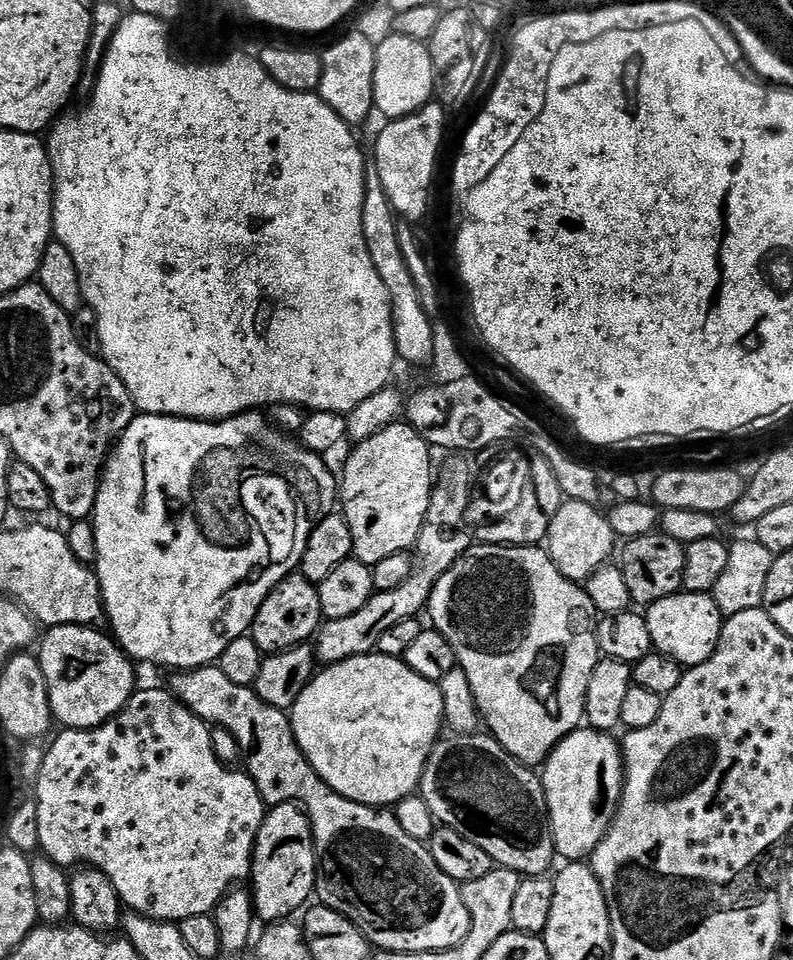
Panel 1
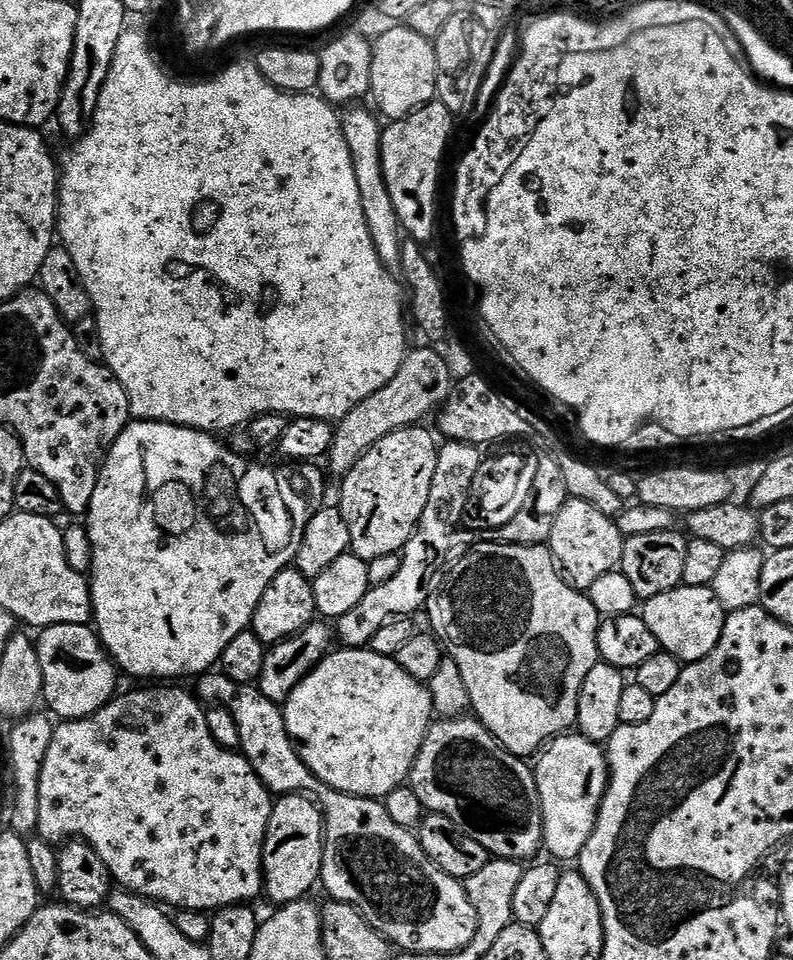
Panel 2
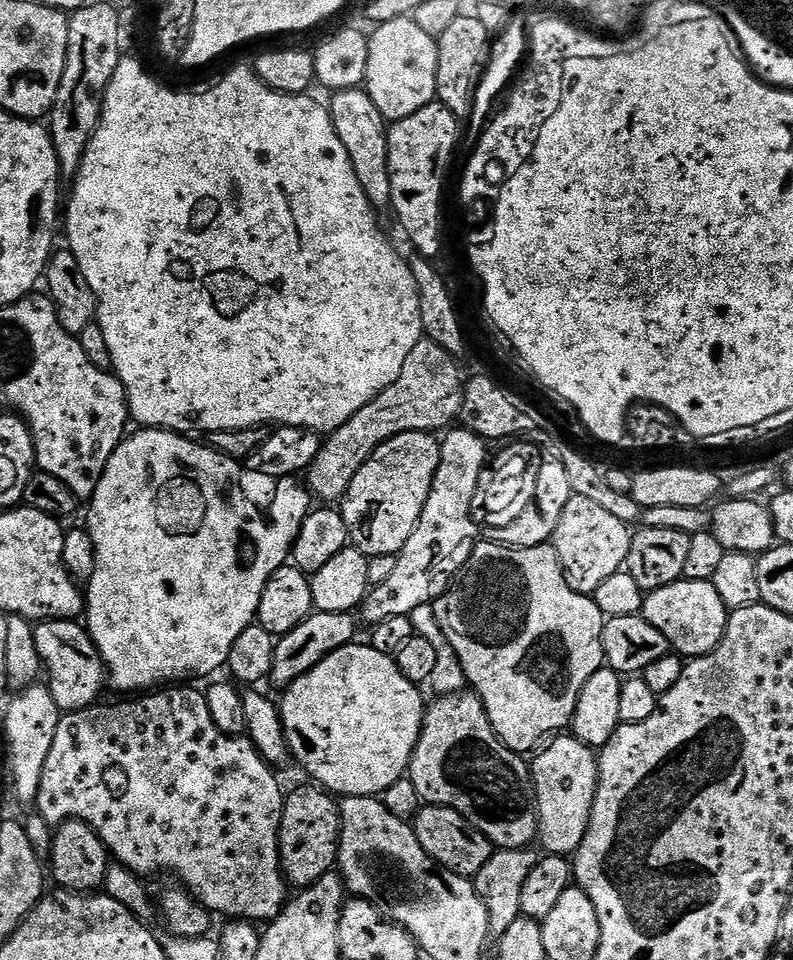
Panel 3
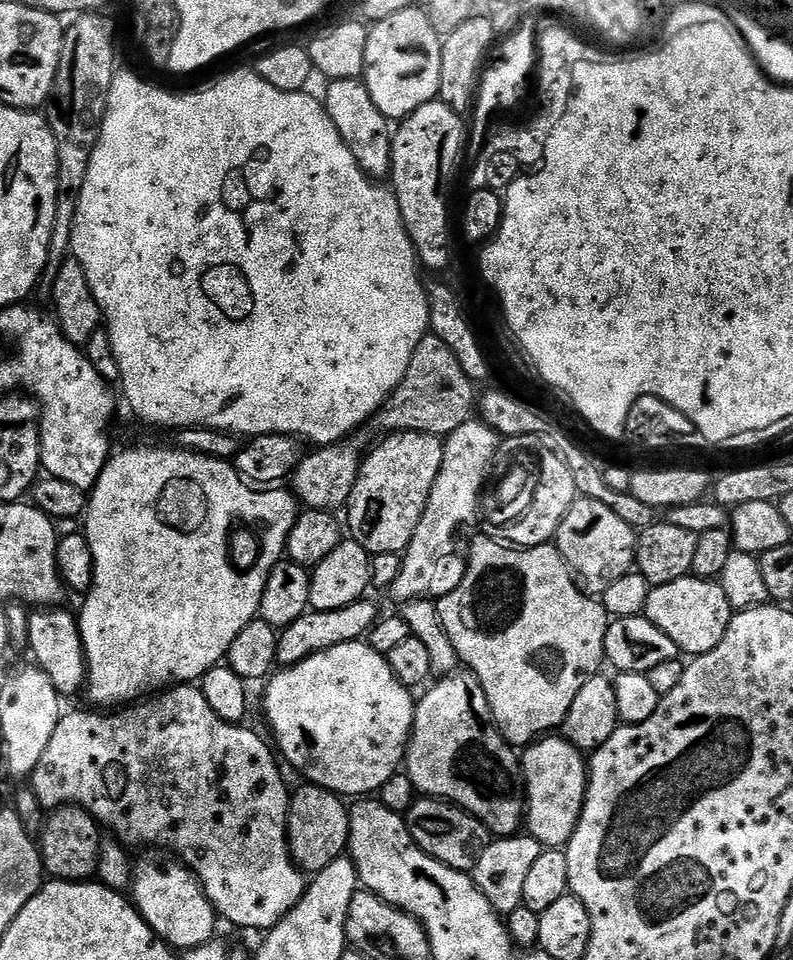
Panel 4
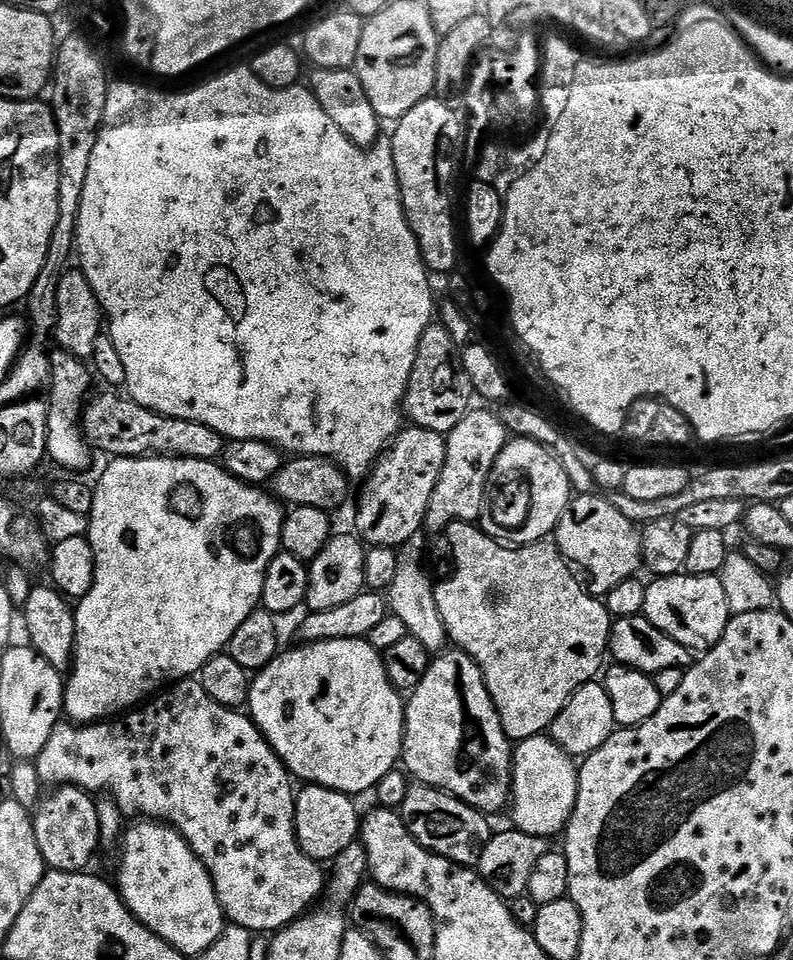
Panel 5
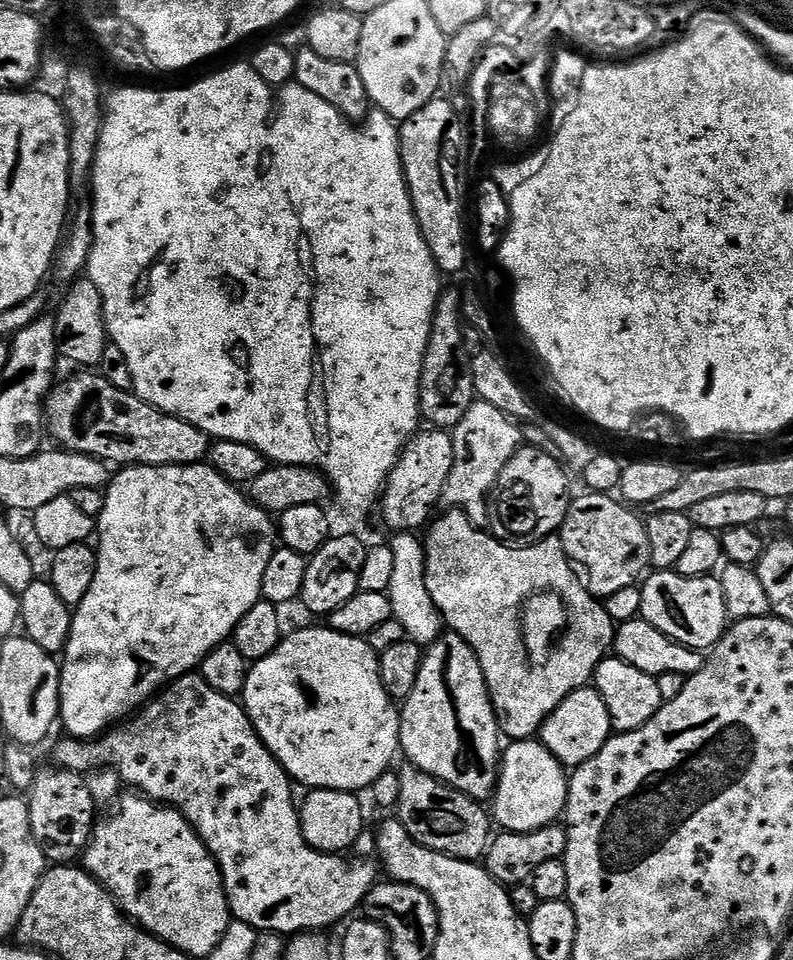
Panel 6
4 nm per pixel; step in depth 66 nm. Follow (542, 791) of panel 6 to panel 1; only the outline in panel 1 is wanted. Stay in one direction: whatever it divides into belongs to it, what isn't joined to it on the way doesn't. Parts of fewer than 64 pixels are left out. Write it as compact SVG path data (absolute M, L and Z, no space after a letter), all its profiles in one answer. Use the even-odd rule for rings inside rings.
M581 726L560 741L542 765L542 783L544 797L548 803L548 826L552 830L552 845L556 847L556 856L568 862L580 862L591 857L592 852L602 842L612 825L616 807L620 804L620 795L624 789L624 758L619 743L612 741L607 732L598 732L595 728Z

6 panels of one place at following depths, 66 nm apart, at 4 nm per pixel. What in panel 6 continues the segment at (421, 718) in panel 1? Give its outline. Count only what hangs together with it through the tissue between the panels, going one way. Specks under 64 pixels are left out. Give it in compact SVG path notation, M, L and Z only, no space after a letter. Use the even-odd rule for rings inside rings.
M321 626L321 628L300 628L297 632L290 633L289 636L287 633L274 651L266 654L266 658L255 661L248 670L248 677L242 693L242 703L244 709L248 711L248 717L254 726L254 730L260 735L262 742L267 748L271 750L273 756L276 757L276 761L288 771L289 777L297 785L305 784L305 789L308 790L329 788L339 792L359 793L361 791L360 788L364 788L364 790L371 789L372 783L383 772L389 771L393 767L392 759L398 756L398 753L401 751L399 740L400 714L392 697L386 694L386 690L382 686L379 655L368 645L367 639L351 636L350 634L342 634L327 626Z

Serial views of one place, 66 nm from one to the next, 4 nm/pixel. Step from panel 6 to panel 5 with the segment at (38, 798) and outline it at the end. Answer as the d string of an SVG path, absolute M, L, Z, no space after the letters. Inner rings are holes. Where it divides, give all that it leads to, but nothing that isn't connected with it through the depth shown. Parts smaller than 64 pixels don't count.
M71 786L57 787L41 799L40 807L35 809L32 817L32 825L34 838L38 838L38 850L42 850L44 863L51 871L83 872L93 867L92 859L101 851L96 802L93 793Z

